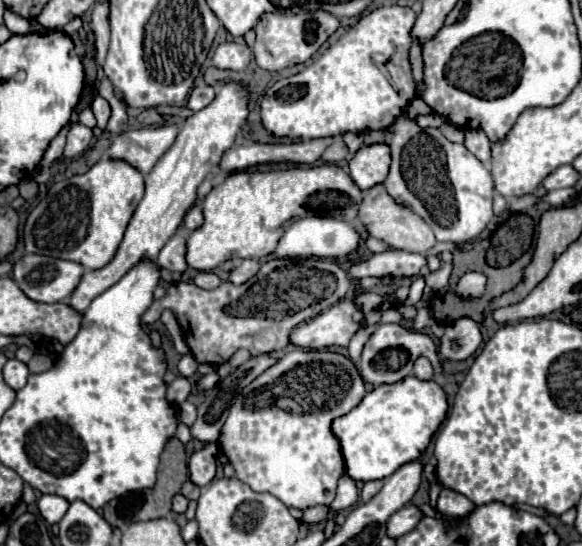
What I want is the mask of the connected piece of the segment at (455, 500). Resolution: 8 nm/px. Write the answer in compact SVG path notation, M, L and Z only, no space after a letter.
M442 489L438 503L436 503L436 509L440 513L468 513L474 509L474 503L464 499L464 495L456 495L456 491Z

